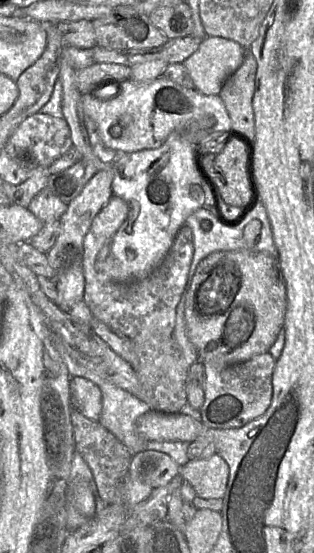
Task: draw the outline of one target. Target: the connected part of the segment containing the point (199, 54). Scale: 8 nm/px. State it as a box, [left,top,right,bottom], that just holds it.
[182,36,246,94]

